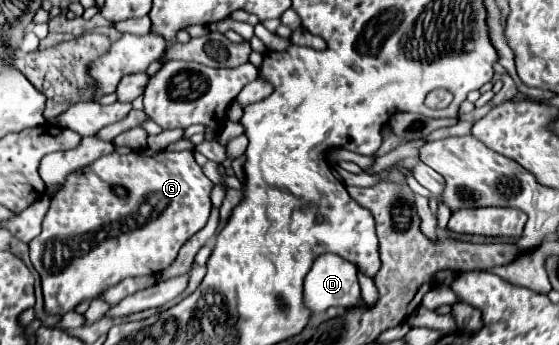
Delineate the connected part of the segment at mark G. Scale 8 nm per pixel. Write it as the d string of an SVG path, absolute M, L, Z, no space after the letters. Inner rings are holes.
M164 151L154 157L112 153L70 173L64 187L50 201L42 233L30 241L30 259L42 279L44 311L48 315L72 311L78 303L100 297L100 293L126 277L156 275L166 269L176 259L180 247L206 225L212 207L212 187L214 183L204 175L192 151ZM114 185L126 187L128 195L124 199L116 197L112 193Z

